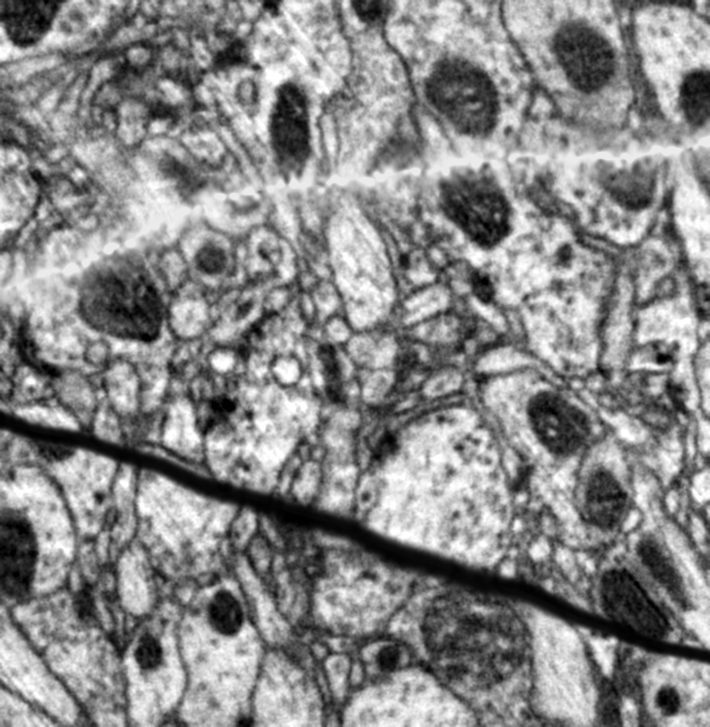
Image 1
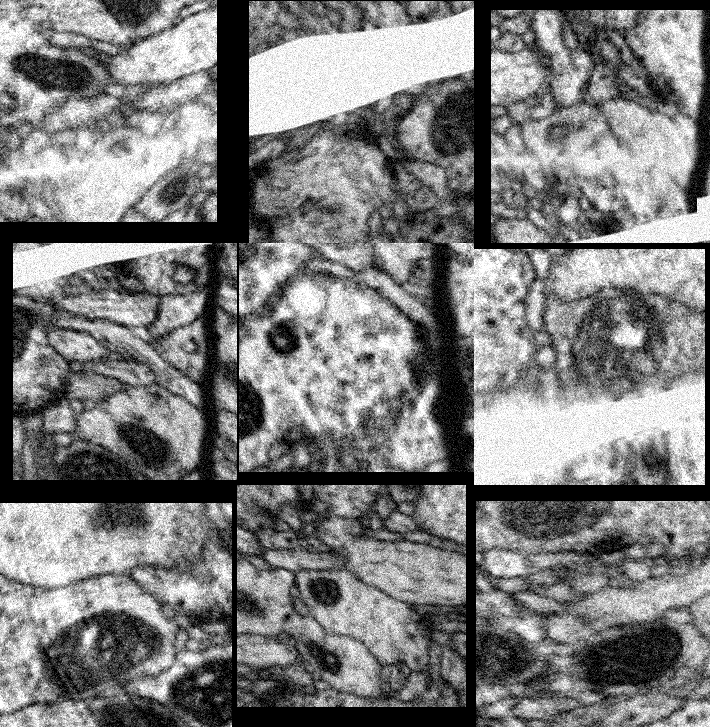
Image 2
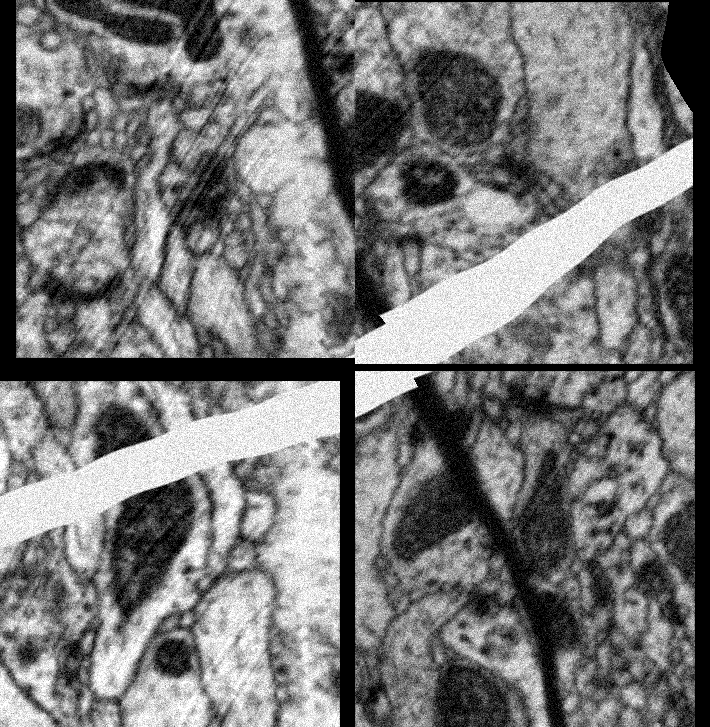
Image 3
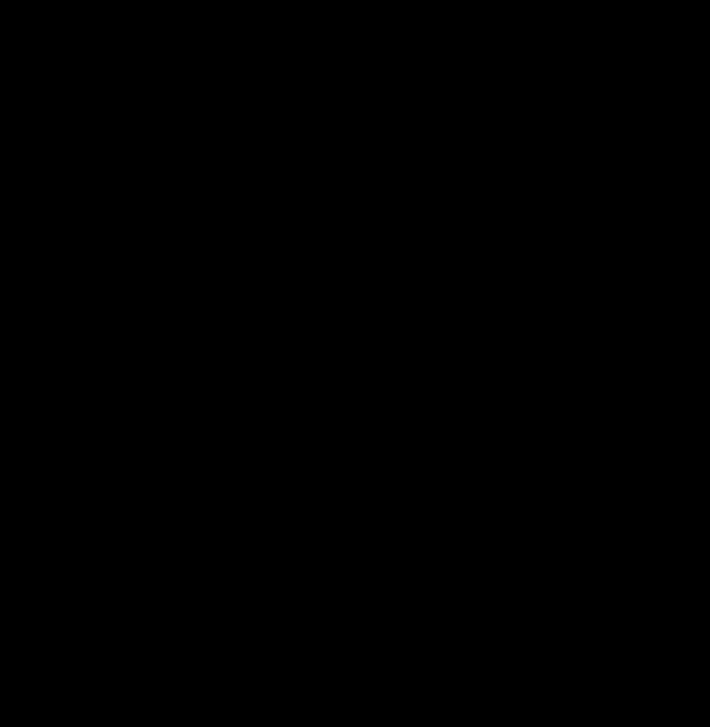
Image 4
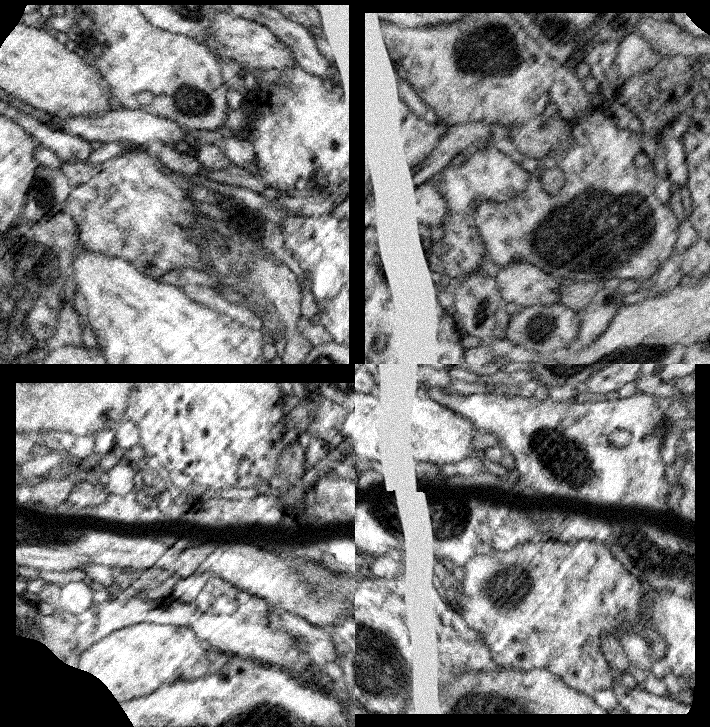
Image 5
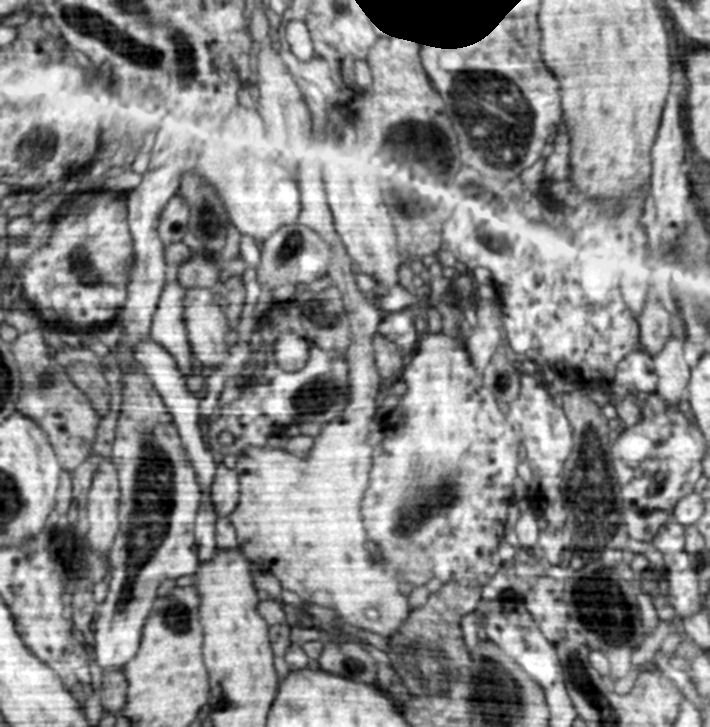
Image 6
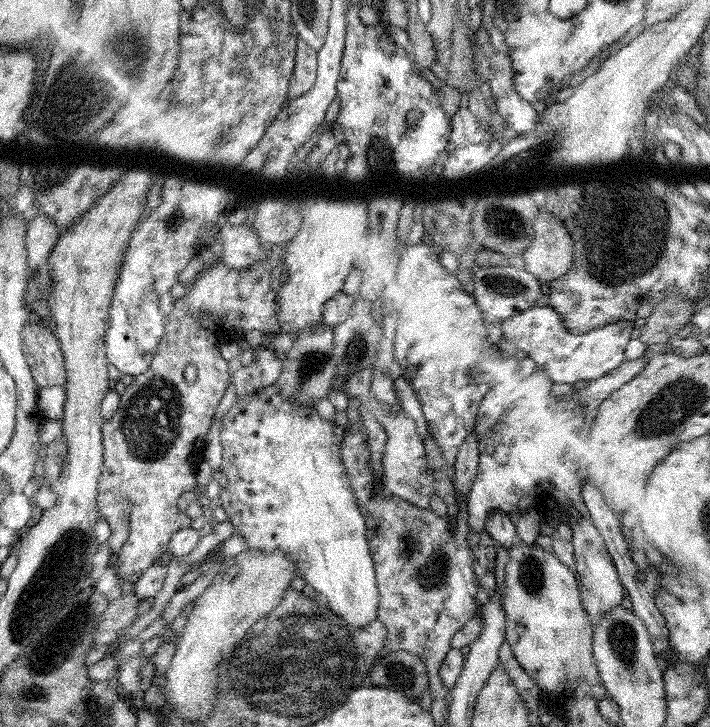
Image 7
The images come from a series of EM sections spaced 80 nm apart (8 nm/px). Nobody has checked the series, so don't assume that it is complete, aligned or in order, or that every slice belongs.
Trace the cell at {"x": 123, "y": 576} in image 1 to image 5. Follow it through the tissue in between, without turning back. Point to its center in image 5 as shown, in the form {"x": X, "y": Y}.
{"x": 248, "y": 45}

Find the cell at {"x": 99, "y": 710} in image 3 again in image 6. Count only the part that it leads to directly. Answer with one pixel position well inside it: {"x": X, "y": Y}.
{"x": 116, "y": 692}

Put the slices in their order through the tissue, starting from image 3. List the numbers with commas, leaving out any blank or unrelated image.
3, 6, 2, 1, 5, 7

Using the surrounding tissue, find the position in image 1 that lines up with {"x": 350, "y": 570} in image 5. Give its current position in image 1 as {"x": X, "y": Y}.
{"x": 554, "y": 260}

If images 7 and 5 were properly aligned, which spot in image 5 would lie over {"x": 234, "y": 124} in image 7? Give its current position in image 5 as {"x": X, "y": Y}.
{"x": 524, "y": 583}

